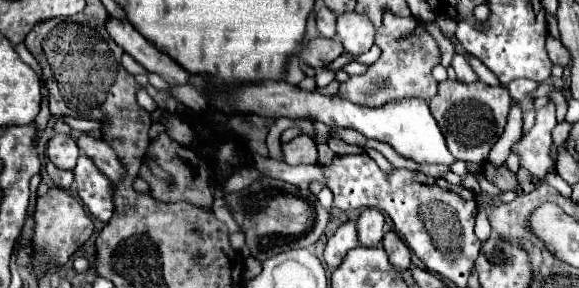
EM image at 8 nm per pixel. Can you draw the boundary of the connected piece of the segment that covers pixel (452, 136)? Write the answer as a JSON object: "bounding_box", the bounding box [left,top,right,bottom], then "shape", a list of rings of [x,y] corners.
{"bounding_box":[429,81,511,163],"shape":[[[443,81],[439,83],[439,93],[429,103],[439,129],[445,135],[447,147],[455,159],[485,163],[491,147],[501,137],[507,113],[511,107],[511,95],[507,87],[491,87],[483,81],[477,83],[461,83],[461,81]]]}

